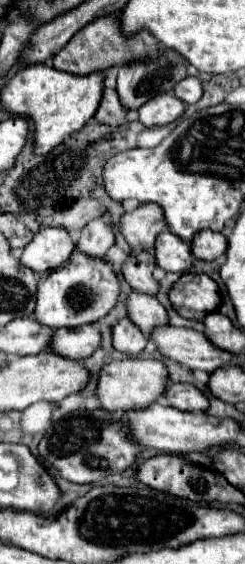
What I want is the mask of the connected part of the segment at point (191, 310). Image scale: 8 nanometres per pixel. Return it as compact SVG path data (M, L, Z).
M187 272L179 278L169 294L175 310L183 318L203 320L209 312L217 310L221 298L217 284L207 274Z

